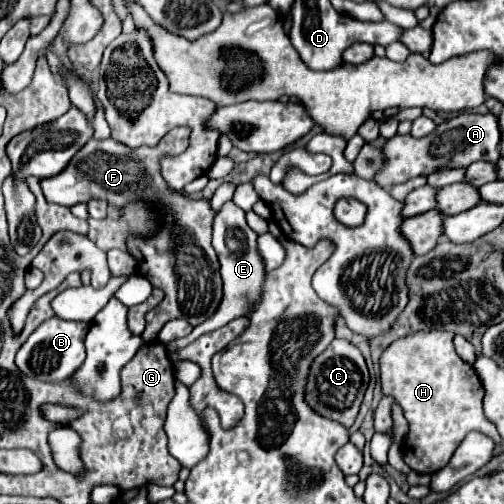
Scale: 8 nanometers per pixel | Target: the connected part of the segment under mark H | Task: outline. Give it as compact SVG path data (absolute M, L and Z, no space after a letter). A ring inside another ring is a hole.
M420 330L420 332L408 334L406 338L398 338L380 356L382 394L392 396L404 408L404 416L410 426L400 450L402 450L404 462L418 474L434 474L442 470L450 462L454 450L472 430L478 430L490 436L496 444L502 442L494 422L490 422L482 410L482 398L484 398L482 382L476 376L476 370L456 354L452 340L454 340L454 332L448 332L448 330L428 330L428 332Z

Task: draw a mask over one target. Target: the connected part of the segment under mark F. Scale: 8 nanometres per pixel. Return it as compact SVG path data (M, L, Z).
M186 126L174 128L170 130L158 146L140 146L138 150L130 150L128 146L122 146L120 142L116 142L114 138L106 138L106 140L90 140L72 160L70 166L66 166L66 170L54 178L46 178L40 182L42 192L46 192L48 202L56 202L62 206L74 206L78 202L90 202L90 200L106 200L110 206L124 210L124 206L132 204L132 202L140 202L140 204L148 204L154 208L154 212L160 212L160 224L158 224L158 232L154 236L130 236L126 240L126 248L128 252L136 258L138 262L138 272L142 276L146 276L152 286L162 288L162 292L166 294L164 300L146 314L146 330L142 332L144 338L156 338L158 332L162 330L162 326L174 318L184 318L188 320L192 326L198 326L200 322L204 322L206 316L210 316L220 300L222 300L222 278L220 278L220 266L218 266L218 258L216 252L210 244L212 240L212 222L216 216L216 210L210 206L210 200L200 198L194 200L178 190L174 190L162 176L160 172L160 162L164 156L178 156L182 154L188 144L190 144L190 130Z

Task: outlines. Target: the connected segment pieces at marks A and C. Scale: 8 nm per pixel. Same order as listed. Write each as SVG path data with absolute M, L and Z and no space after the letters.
M464 112L448 120L446 124L440 124L434 134L426 138L414 138L410 134L400 136L396 134L394 138L388 140L388 144L382 148L388 164L382 168L384 172L378 176L378 184L382 188L406 182L414 176L428 176L434 170L442 168L466 168L476 160L486 158L488 162L498 162L500 154L500 140L502 140L502 130L498 124L498 118L494 114L474 114L474 112Z
M334 338L330 346L318 358L314 358L308 370L304 400L306 404L310 404L314 412L350 428L358 416L366 386L368 386L368 368L360 350L352 346L348 340Z

